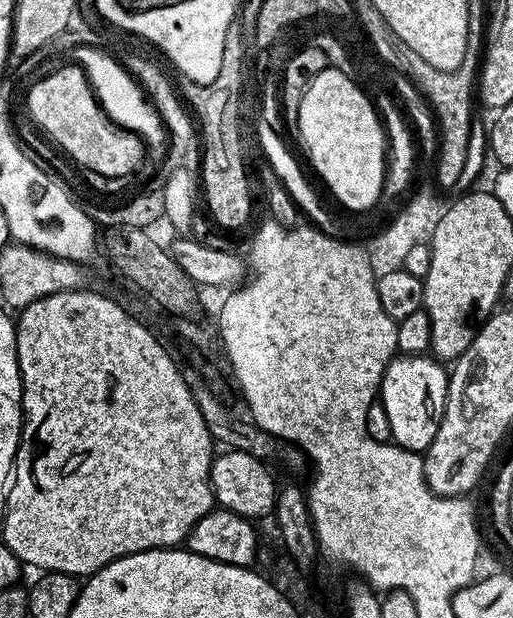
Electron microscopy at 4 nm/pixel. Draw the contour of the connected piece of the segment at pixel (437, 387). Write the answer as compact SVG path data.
M427 354L400 355L388 364L384 376L380 378L378 402L386 409L392 442L396 446L423 453L434 441L444 416L444 405L450 399L449 372L439 366L443 367Z

